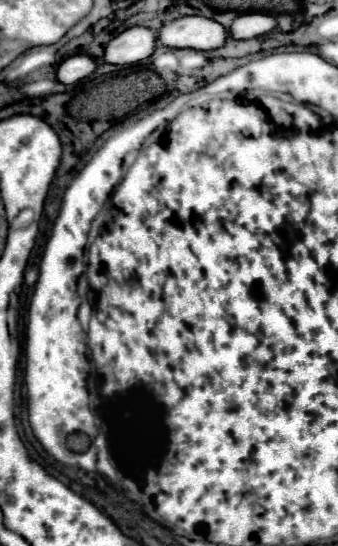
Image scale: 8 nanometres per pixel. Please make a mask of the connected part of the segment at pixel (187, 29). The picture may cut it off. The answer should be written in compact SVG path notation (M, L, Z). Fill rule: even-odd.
M184 16L172 20L156 32L162 46L170 48L192 48L192 50L216 50L222 48L228 40L228 30L204 16Z

